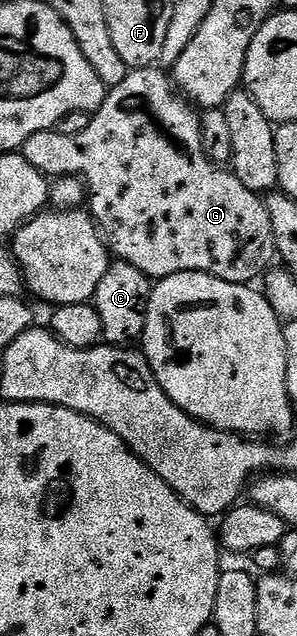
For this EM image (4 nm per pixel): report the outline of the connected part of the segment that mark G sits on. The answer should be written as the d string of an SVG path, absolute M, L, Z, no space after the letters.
M159 68L130 71L124 85L108 89L107 99L101 104L99 110L90 115L90 122L84 131L77 132L77 136L61 136L58 129L37 132L29 136L29 140L25 140L21 153L25 156L25 160L29 160L29 164L33 164L33 168L46 174L48 179L82 178L87 185L89 213L95 219L95 225L98 226L99 233L103 235L108 251L118 261L128 262L133 268L145 272L147 278L158 280L181 272L205 272L209 276L226 282L254 283L254 278L262 279L266 275L269 267L277 258L273 224L269 224L267 203L260 195L245 188L245 184L241 184L241 180L237 180L237 176L230 169L222 170L221 167L211 163L211 158L207 155L206 148L203 147L203 126L199 123L198 116L195 115L196 107L179 93L174 81L168 75L166 78L162 72L164 73Z

